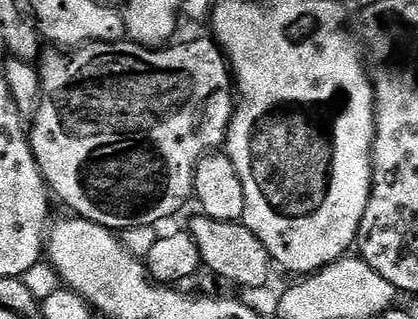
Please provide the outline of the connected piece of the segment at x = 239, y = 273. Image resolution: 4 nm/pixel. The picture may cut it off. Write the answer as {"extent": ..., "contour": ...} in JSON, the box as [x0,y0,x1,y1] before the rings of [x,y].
{"extent":[189,215,273,289],"contour":[[[196,215],[191,221],[189,232],[193,243],[197,243],[199,259],[204,270],[216,273],[223,281],[232,281],[243,289],[259,289],[271,277],[273,262],[267,248],[239,221],[218,221],[212,217]]]}

